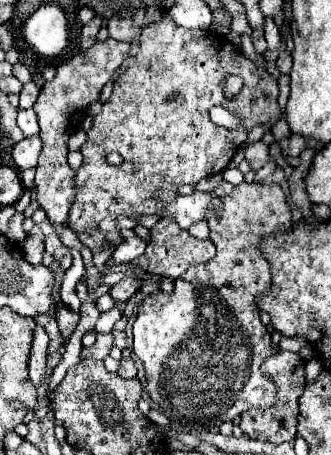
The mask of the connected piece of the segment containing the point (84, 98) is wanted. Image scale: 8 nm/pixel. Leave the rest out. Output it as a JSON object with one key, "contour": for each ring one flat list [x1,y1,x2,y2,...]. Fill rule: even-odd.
{"contour":[[106,39,106,41,96,41,86,53,78,53,72,59,64,61,56,69,56,77,52,81,46,81,36,103,34,111,38,115,38,125,40,125,40,137,44,141,42,153,38,157,36,165,36,199,40,207,46,211,50,221,56,221,66,227,66,213,76,197,76,171,68,165,66,155,68,155,68,139,70,135,79,129,80,124,88,107,98,101,102,87,112,79,114,71,130,57,130,43,116,41,116,39]]}

